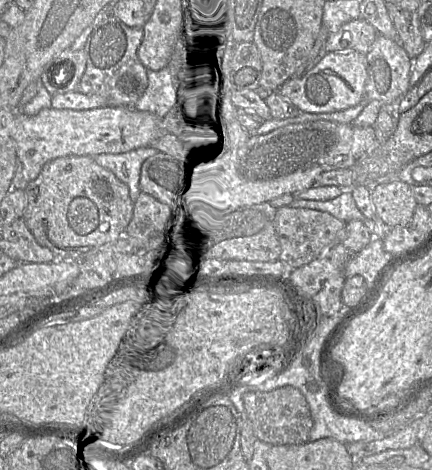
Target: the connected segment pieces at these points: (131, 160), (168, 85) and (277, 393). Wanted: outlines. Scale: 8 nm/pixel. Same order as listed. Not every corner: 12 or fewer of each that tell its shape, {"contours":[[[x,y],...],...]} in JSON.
{"contours":[[[148,146],[92,157],[129,187],[141,192],[141,166],[158,150]],[[168,66],[147,70],[134,109],[163,118],[178,93]],[[293,386],[244,393],[258,440],[309,442],[309,405]]]}

